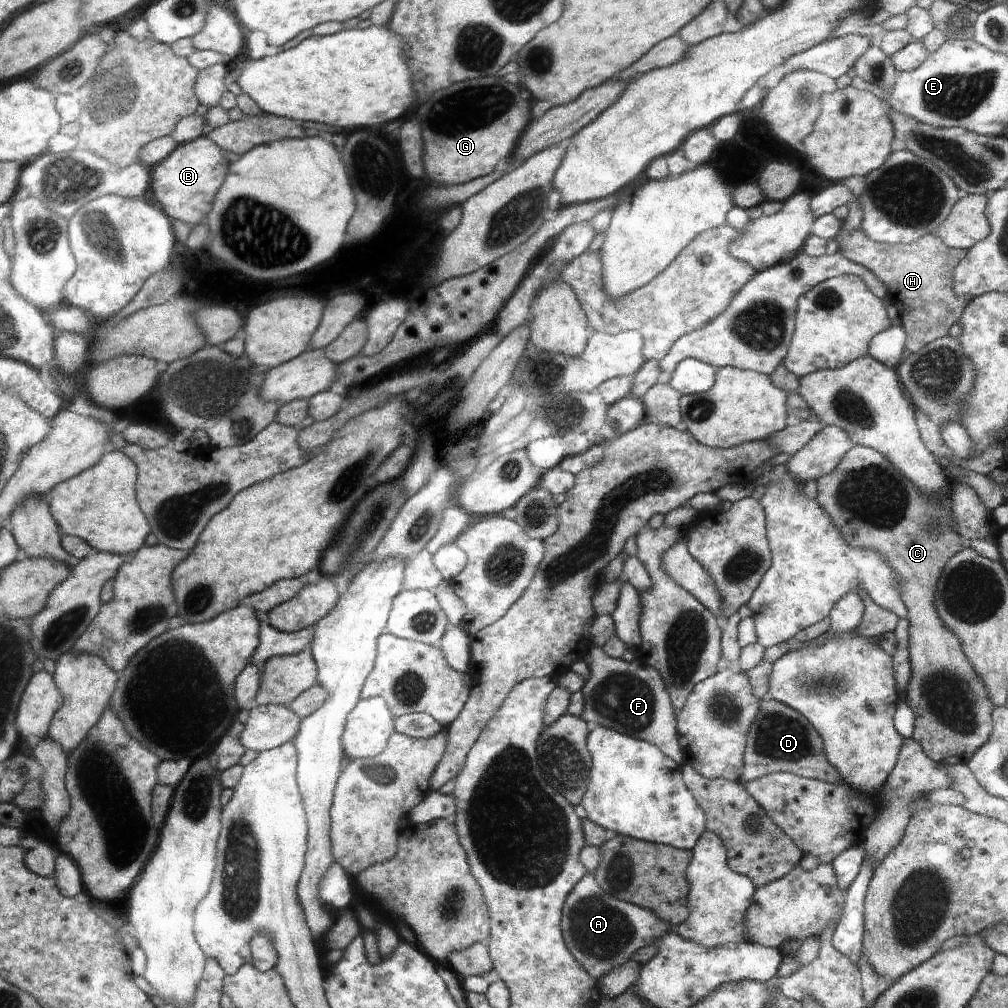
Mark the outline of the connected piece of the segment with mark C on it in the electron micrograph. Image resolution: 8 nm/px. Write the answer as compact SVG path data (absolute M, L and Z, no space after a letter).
M854 445L846 454L846 459L828 474L816 480L818 496L815 500L830 514L834 524L838 524L838 532L846 544L856 548L868 548L884 556L886 564L898 572L898 590L902 592L902 600L908 606L910 621L909 657L912 661L913 676L910 676L904 698L912 708L915 727L912 740L921 744L922 752L932 760L942 764L967 764L973 755L993 735L993 701L990 700L990 688L986 688L982 676L974 670L970 660L966 658L962 642L950 628L942 624L942 616L936 608L938 580L946 563L961 550L965 543L963 537L952 530L952 514L948 518L948 498L924 494L920 488L901 476L900 470L890 464L890 460L882 456L878 449L864 445Z

